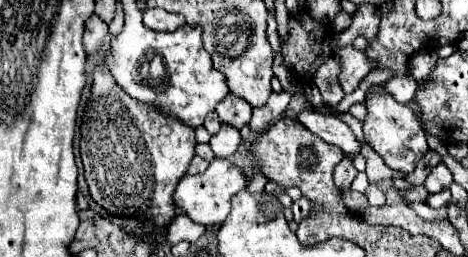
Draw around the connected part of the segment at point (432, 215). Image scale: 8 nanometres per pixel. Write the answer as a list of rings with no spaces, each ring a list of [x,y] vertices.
[[[411,203],[411,207],[415,209],[415,211],[419,211],[419,215],[423,215],[423,219],[427,219],[427,221],[437,221],[437,219],[445,219],[445,221],[449,221],[449,213],[445,211],[445,207],[439,207],[439,209],[431,209],[431,207],[427,207],[425,203]]]

